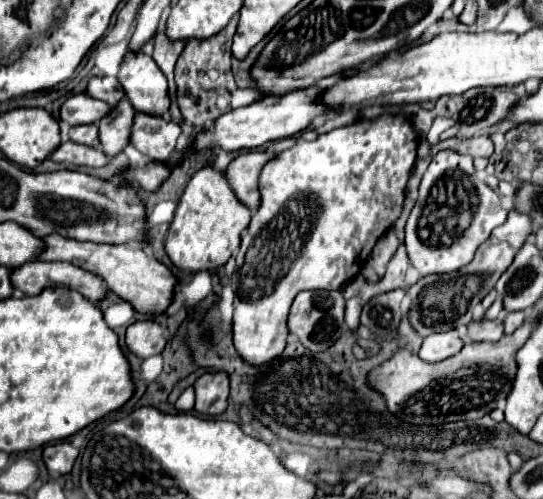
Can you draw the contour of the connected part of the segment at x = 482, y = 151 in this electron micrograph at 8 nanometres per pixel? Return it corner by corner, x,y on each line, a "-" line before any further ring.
470,136
470,138
448,138
444,142
436,144
438,150
456,150
458,154
468,154
472,158
482,156
488,158
494,152
494,144
488,136

